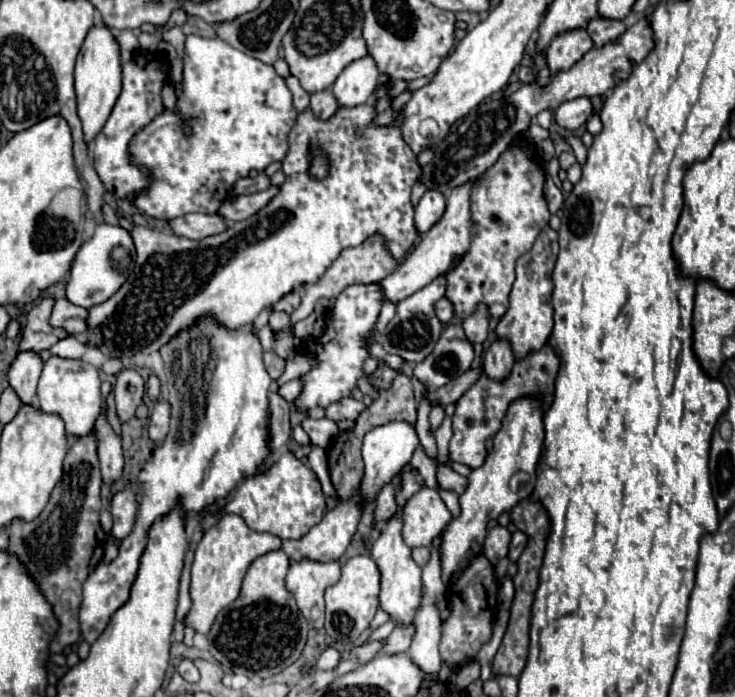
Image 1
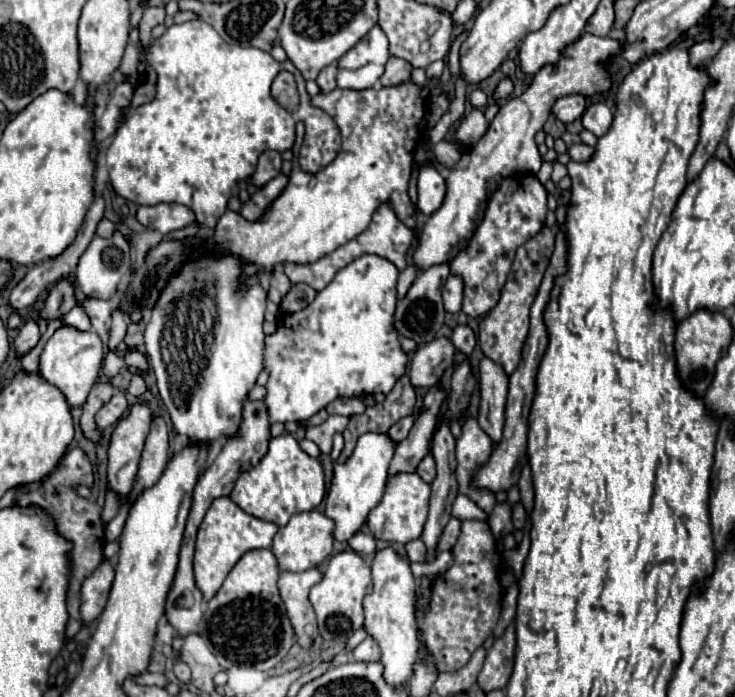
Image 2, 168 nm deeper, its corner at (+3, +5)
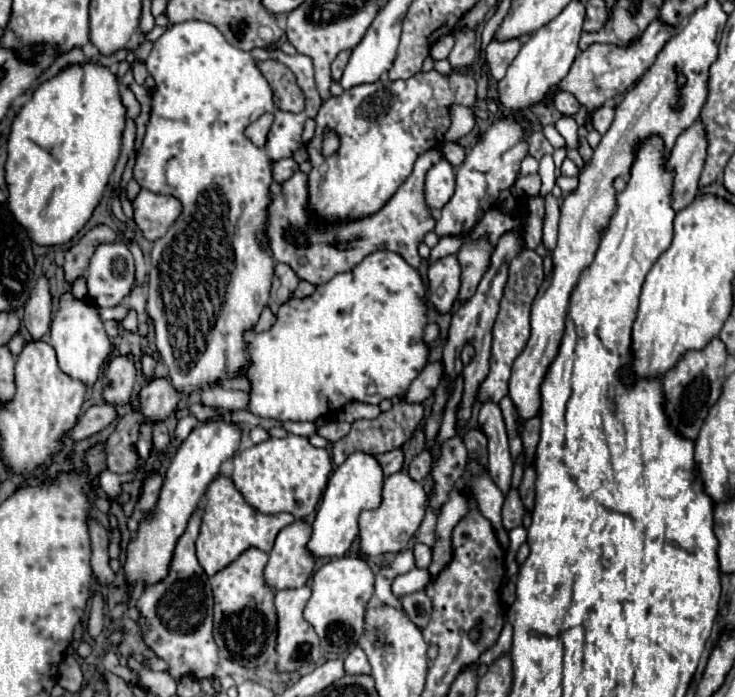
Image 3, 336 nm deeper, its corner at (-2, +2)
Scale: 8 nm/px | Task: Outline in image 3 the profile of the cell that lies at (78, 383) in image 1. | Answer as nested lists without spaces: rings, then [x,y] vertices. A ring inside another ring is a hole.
[[[70,294],[60,298],[60,308],[50,326],[50,346],[56,350],[60,370],[70,378],[80,380],[84,386],[94,386],[100,376],[100,368],[112,350],[112,342],[96,314],[96,306],[88,300],[74,300]]]

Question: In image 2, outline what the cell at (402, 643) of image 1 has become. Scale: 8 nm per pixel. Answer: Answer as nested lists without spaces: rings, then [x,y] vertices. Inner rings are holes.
[[[367,637],[361,645],[355,647],[353,659],[355,661],[377,661],[379,659],[379,647],[377,647],[377,643],[371,637]]]

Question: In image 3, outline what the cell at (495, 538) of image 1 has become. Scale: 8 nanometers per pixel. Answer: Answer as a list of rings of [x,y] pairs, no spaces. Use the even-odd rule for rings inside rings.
[[[510,490],[504,500],[504,506],[502,506],[502,524],[510,532],[510,530],[522,526],[522,518],[524,518],[524,506],[518,496],[518,490]]]

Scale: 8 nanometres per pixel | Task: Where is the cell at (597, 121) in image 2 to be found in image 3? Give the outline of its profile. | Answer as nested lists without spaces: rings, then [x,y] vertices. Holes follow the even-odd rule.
[[[600,106],[594,114],[592,114],[592,128],[598,132],[598,134],[606,134],[606,130],[610,128],[614,120],[614,106]]]

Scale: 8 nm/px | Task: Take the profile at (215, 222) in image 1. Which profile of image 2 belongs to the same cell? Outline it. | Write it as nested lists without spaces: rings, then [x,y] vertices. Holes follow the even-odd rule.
[[[157,203],[155,207],[141,205],[137,209],[137,221],[149,229],[157,229],[167,235],[169,231],[183,229],[195,221],[195,215],[189,207],[179,203]]]

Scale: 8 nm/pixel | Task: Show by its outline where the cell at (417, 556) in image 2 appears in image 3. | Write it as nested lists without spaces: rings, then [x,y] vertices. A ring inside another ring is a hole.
[[[416,544],[414,546],[414,558],[418,568],[428,568],[432,562],[432,548],[426,544]]]

